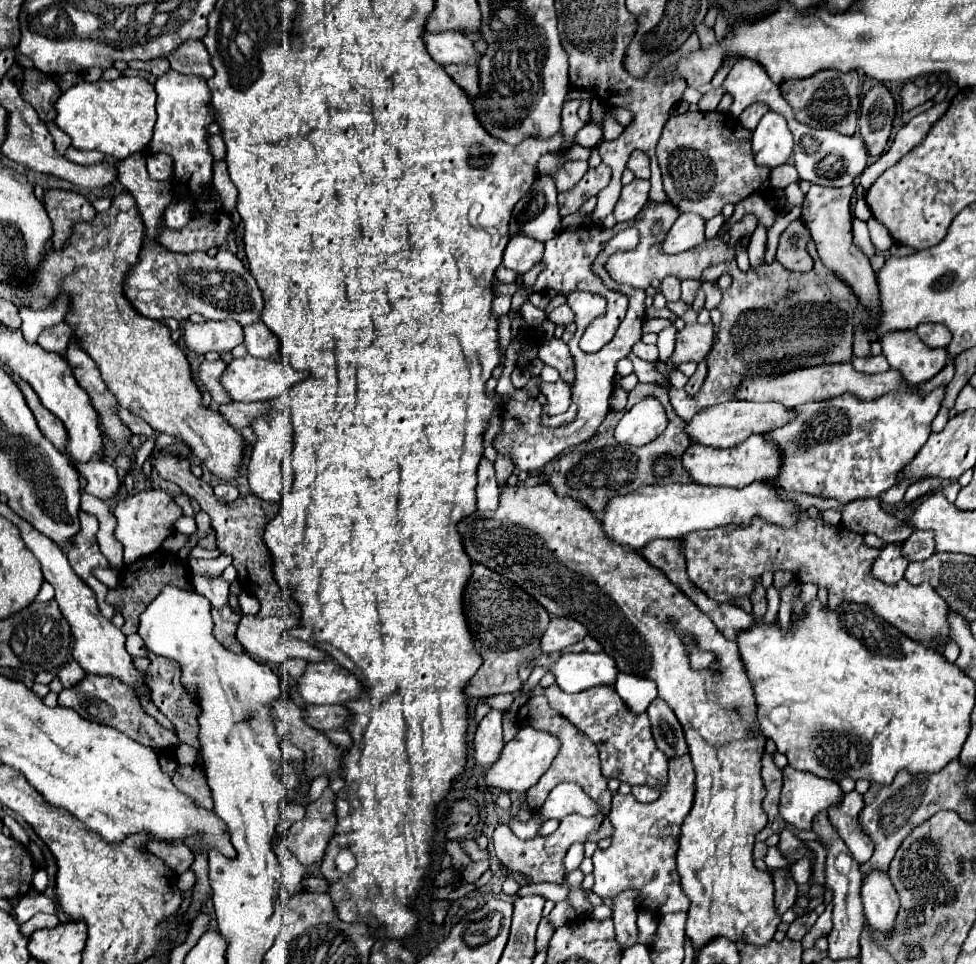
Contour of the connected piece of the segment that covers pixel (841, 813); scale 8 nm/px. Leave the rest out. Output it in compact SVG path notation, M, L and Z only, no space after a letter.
M848 792L848 794L844 794L844 798L838 806L830 806L830 810L828 810L832 826L836 828L836 832L840 834L840 838L844 840L844 844L852 852L852 858L858 864L868 862L874 852L872 840L862 832L860 822L858 822L858 814L860 814L862 806L864 806L862 796L856 792Z

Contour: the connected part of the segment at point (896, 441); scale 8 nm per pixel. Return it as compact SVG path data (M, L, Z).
M936 388L924 398L908 390L898 390L872 402L842 394L798 406L796 410L800 414L796 420L770 432L770 438L778 442L784 452L778 484L782 484L784 490L836 498L842 504L856 498L880 496L894 486L898 470L924 446L942 396L944 388Z

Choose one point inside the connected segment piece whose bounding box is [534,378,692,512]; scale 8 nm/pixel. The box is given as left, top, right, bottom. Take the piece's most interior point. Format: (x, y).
(593, 472)

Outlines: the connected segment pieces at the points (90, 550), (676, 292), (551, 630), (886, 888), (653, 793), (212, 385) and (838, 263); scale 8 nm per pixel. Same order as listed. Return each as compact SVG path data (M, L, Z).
M80 512L80 532L74 534L74 538L62 548L76 574L82 576L82 580L86 580L86 584L94 591L102 616L110 620L114 616L114 608L106 604L108 588L98 578L94 578L94 570L98 566L110 568L110 562L106 562L106 558L98 548L96 532L98 532L98 520L92 514Z
M666 278L660 284L660 292L668 302L678 302L680 300L680 280L678 278Z
M552 618L544 636L542 636L542 652L550 654L556 650L564 650L566 646L576 644L588 634L588 630L570 618Z
M882 870L862 874L862 904L866 920L876 930L890 930L900 908L898 894Z
M634 786L632 789L633 796L642 803L650 803L660 796L660 792L648 786Z
M204 360L202 366L200 366L200 374L198 374L198 376L200 376L200 380L204 382L206 390L212 394L212 398L214 398L216 404L232 402L230 394L226 394L226 390L222 390L222 384L220 384L220 378L222 378L226 366L228 366L228 364L222 362L222 360L216 360L216 362Z
M810 186L804 206L802 206L802 222L810 228L812 240L818 248L820 260L826 268L834 270L834 274L842 274L846 282L850 282L850 288L854 290L860 306L878 306L878 280L870 266L870 260L852 246L852 214L850 214L850 198L852 198L854 186L846 188L824 188L824 186Z

